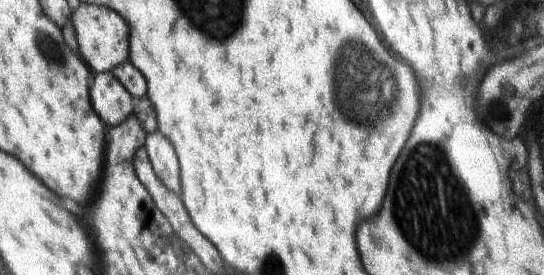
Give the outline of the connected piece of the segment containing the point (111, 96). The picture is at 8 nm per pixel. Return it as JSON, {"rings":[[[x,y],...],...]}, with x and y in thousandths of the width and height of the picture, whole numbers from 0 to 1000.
{"rings":[[[206,262],[178,265],[165,316],[165,375],[197,458],[221,455],[250,400],[246,356]]]}

